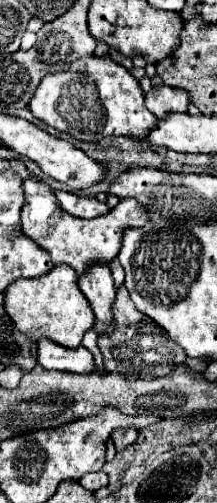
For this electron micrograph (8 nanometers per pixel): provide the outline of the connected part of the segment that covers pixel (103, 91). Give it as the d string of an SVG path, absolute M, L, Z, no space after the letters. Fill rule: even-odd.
M89 55L73 63L67 71L45 75L29 109L49 127L65 131L81 141L99 141L111 135L147 137L157 123L157 117L145 107L145 93L139 81L109 55Z

